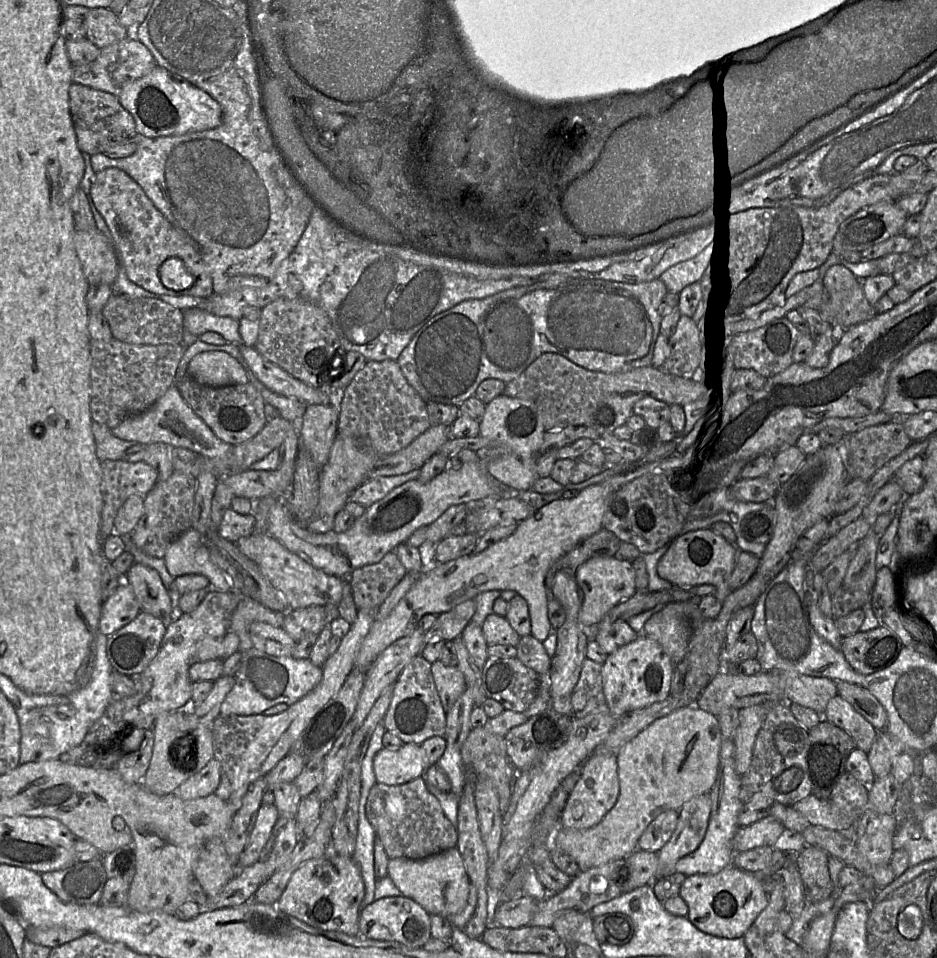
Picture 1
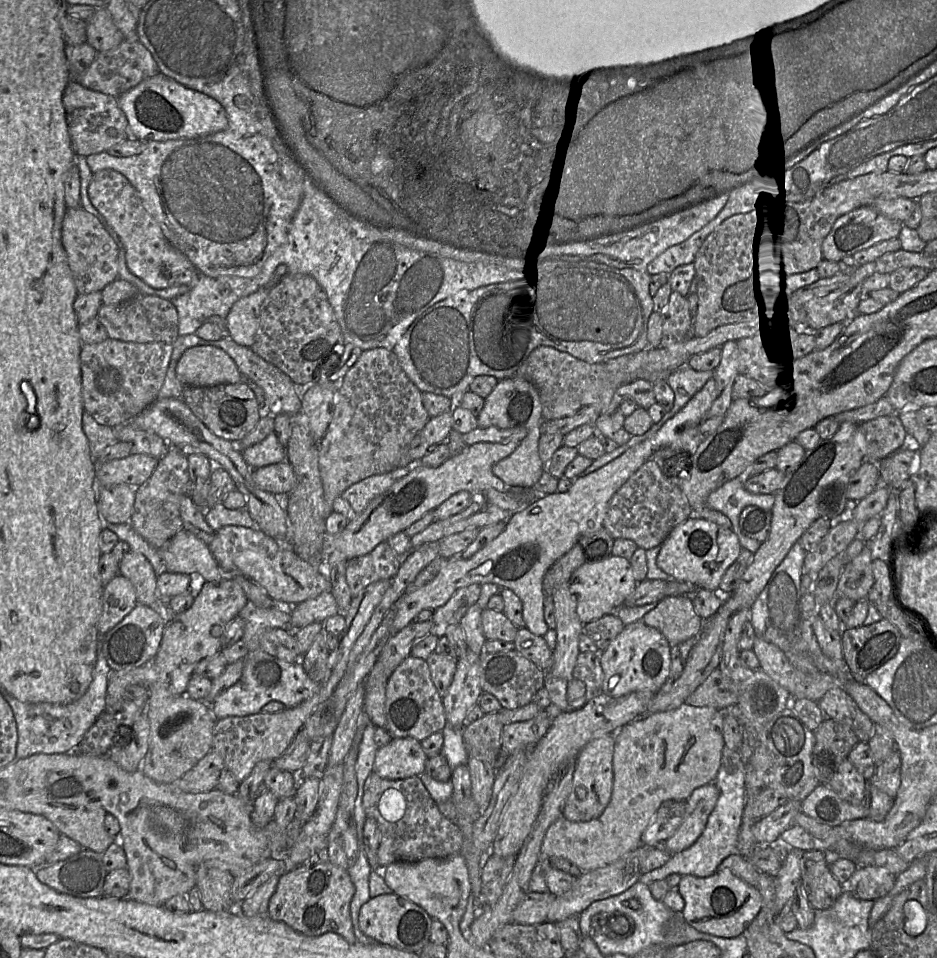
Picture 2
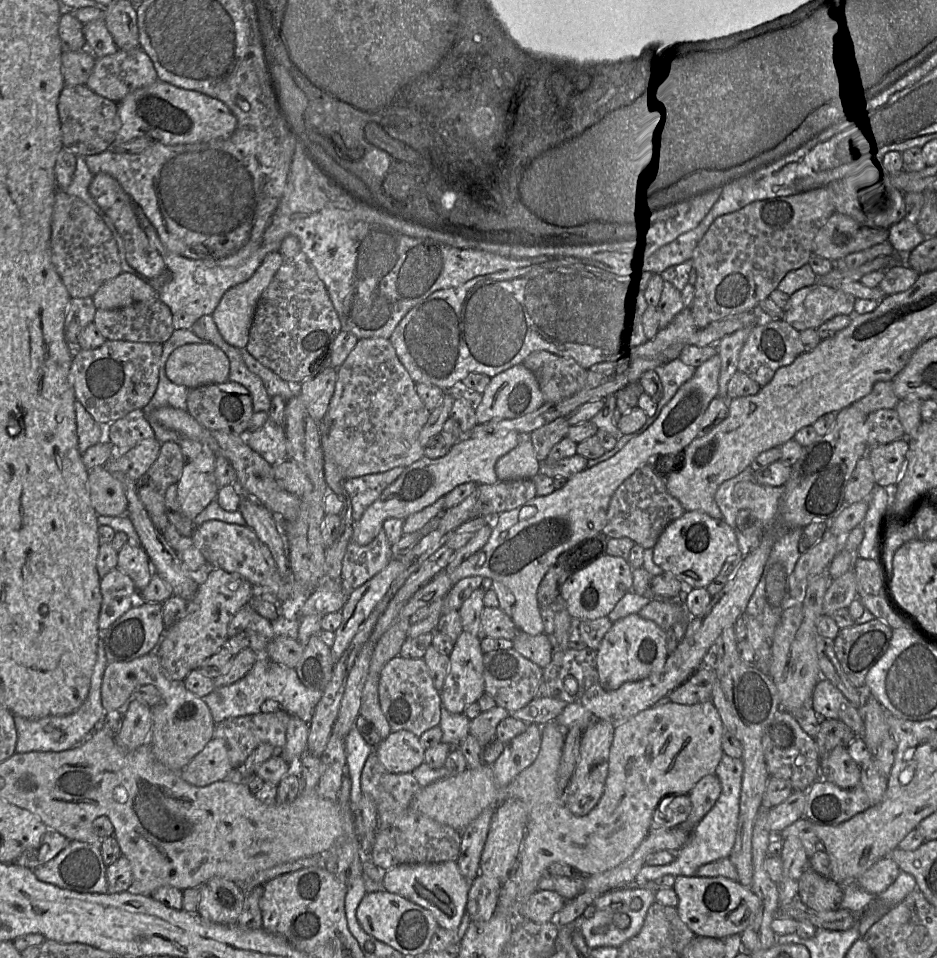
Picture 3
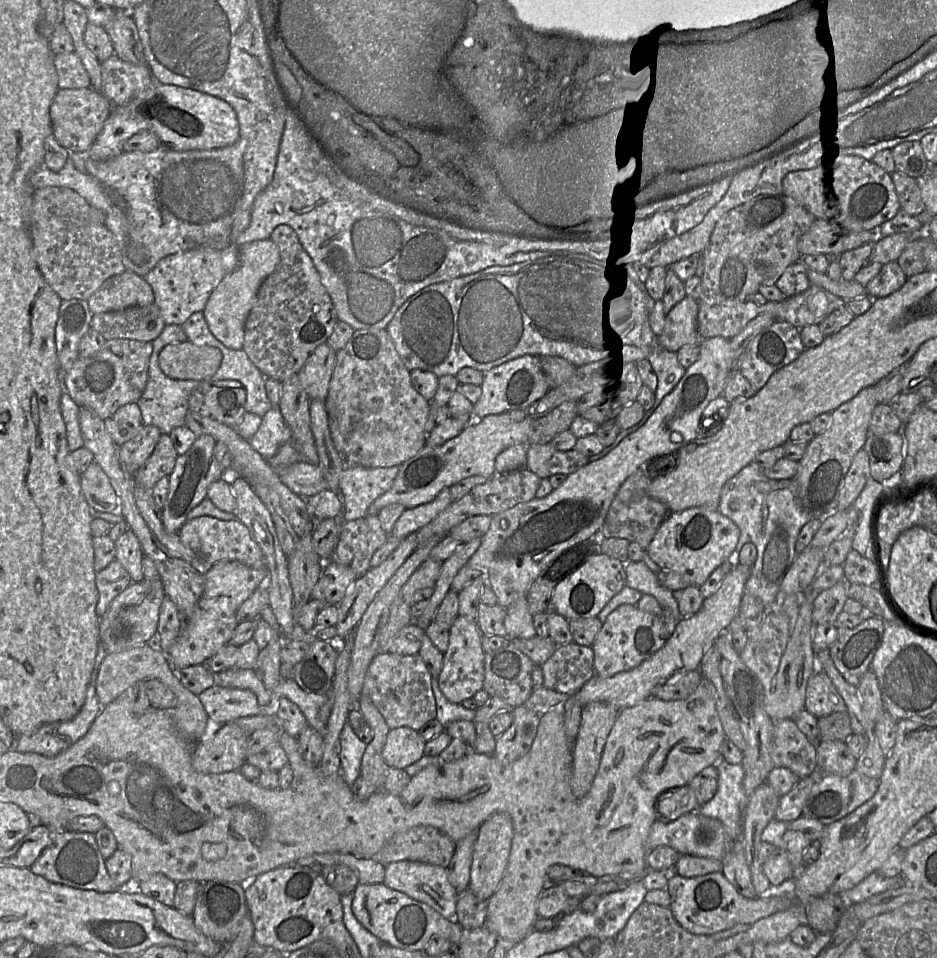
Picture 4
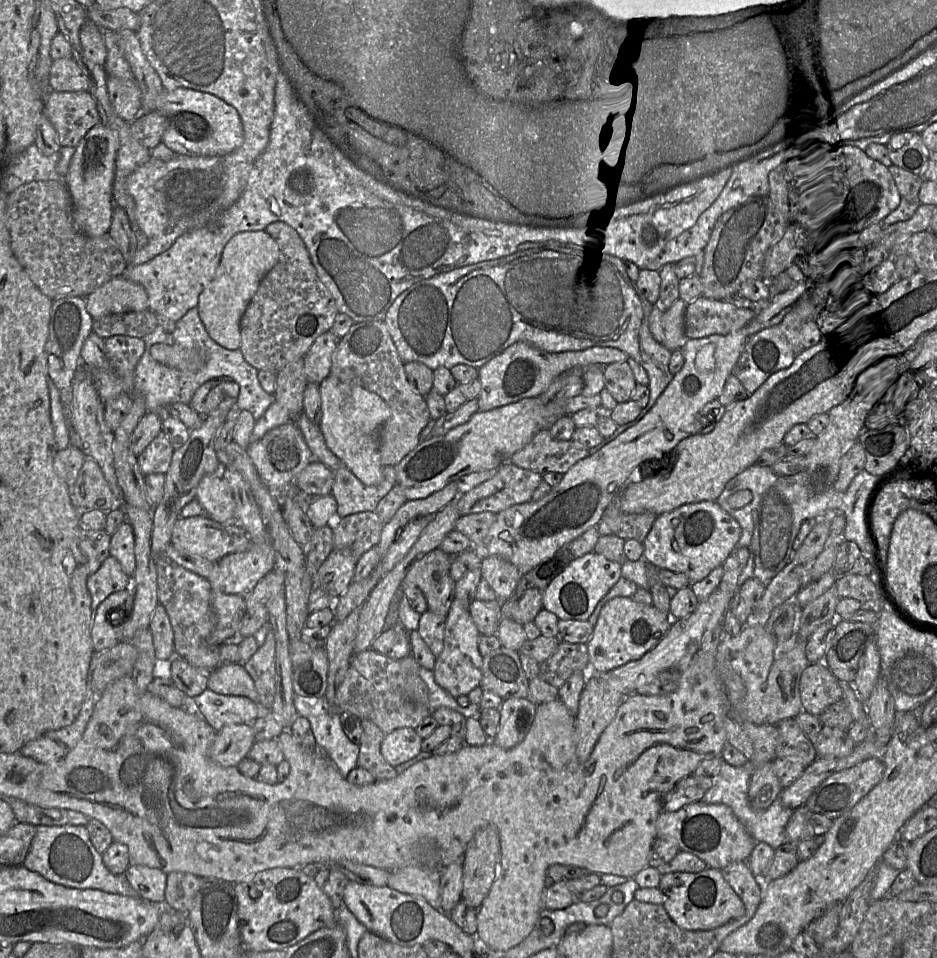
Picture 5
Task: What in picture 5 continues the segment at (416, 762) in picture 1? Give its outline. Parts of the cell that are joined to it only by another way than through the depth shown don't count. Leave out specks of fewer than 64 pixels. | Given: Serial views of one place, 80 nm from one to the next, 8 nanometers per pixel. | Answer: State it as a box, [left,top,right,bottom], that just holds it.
[381,728,422,766]

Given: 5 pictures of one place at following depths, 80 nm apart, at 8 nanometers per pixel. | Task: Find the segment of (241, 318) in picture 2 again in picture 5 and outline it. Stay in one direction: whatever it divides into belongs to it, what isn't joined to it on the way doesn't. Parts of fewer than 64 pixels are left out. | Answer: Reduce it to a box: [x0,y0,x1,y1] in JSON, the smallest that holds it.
[197,231,279,349]

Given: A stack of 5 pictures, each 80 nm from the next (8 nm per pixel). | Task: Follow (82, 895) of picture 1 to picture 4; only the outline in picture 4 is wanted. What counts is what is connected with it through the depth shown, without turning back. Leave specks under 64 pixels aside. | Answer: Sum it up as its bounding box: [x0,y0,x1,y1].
[29,830,136,892]

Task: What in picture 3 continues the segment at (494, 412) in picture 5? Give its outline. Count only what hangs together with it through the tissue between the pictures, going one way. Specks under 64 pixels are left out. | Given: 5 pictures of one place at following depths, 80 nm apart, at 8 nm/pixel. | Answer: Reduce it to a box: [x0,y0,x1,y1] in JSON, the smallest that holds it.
[351,431,523,545]

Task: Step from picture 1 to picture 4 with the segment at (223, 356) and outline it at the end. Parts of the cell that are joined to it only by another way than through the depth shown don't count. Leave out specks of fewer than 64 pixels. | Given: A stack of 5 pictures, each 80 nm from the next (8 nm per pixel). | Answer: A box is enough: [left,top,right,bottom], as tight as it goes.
[158,341,222,381]

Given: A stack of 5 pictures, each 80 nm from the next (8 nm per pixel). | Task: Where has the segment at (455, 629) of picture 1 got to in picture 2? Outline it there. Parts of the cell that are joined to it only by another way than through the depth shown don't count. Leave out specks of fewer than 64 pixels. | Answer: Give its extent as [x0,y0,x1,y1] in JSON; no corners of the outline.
[430,584,480,637]

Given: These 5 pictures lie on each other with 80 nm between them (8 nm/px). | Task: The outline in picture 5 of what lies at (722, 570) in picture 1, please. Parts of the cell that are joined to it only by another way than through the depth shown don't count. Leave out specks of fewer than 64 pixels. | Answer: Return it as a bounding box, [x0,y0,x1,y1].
[643,501,741,582]

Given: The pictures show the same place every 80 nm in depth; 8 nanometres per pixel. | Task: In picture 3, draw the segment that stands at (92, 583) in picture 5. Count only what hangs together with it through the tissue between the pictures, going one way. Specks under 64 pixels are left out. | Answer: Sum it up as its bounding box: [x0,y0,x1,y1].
[99,567,139,633]

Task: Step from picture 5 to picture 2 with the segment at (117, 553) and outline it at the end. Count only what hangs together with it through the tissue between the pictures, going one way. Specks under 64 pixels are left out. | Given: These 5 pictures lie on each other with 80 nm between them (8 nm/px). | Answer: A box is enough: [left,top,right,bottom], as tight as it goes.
[119,550,169,617]

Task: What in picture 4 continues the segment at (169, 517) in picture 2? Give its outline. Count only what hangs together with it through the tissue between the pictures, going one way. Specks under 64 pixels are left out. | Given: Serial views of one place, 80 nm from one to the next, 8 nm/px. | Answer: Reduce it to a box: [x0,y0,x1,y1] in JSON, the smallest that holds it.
[134,434,178,491]

